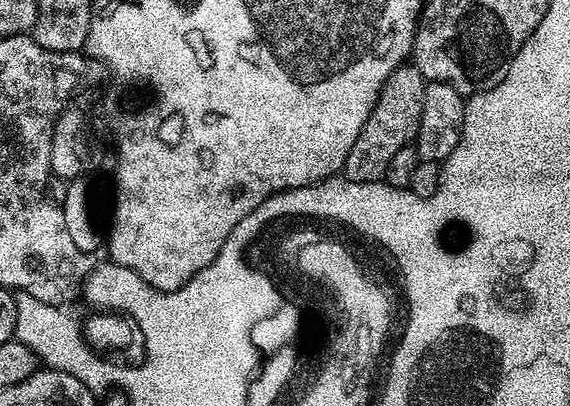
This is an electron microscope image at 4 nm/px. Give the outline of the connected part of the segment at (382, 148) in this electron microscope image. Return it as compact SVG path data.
M404 62L397 70L393 70L393 74L389 74L365 126L361 126L361 134L357 134L357 142L353 142L353 150L349 150L349 158L345 158L342 175L346 179L353 182L383 180L385 166L389 166L393 154L408 147L418 137L427 86L428 81L423 79L411 62Z

